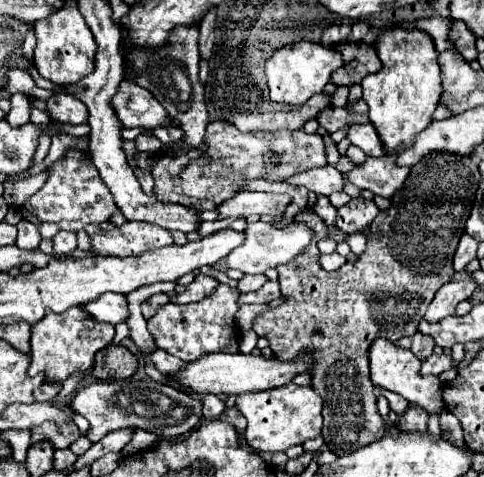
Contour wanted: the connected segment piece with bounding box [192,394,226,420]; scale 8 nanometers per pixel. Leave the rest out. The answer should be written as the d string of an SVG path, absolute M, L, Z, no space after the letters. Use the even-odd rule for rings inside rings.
M192 394L192 398L198 398L198 400L202 400L204 402L204 408L202 408L202 414L204 414L204 418L206 420L218 420L220 418L220 414L224 412L224 402L222 400L218 400L216 396L212 396L212 394L206 394L206 396L200 396L200 394Z

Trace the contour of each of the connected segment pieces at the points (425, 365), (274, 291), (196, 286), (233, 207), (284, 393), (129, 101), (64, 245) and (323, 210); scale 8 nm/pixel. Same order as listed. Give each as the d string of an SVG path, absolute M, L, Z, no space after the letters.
M432 354L430 358L426 358L426 360L422 362L420 374L424 374L424 376L428 376L428 374L440 376L444 370L450 370L452 366L454 366L454 364L452 364L452 358L450 358L450 356L446 356L446 354L436 356L436 354Z
M266 282L260 290L256 292L248 292L248 294L240 294L238 302L240 304L270 304L272 300L280 298L280 286L278 282Z
M200 274L200 276L194 278L194 282L190 282L190 284L186 286L184 292L172 296L170 302L174 302L174 304L190 304L190 302L198 302L198 300L202 300L204 296L212 294L216 286L218 286L218 282L216 282L214 278L202 276L202 274Z
M238 192L230 200L222 202L216 212L218 220L226 218L248 218L252 214L270 214L270 216L280 216L284 214L286 206L290 202L290 196L286 194L266 194L266 192Z
M286 384L276 390L240 394L236 408L248 420L246 442L260 452L286 452L290 446L320 436L322 430L322 398L310 386Z
M126 80L120 82L120 88L112 100L112 106L116 110L118 120L124 124L124 128L154 130L154 128L174 126L166 110L162 108L162 104L148 90Z
M58 232L54 236L54 252L58 256L62 254L70 254L76 250L76 234L68 234L68 232Z
M316 196L316 202L312 206L312 210L326 222L326 224L334 224L334 218L336 218L336 208L330 204L328 198L324 196Z

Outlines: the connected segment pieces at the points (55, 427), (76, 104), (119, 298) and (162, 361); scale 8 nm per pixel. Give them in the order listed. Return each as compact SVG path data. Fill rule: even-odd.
M44 422L44 424L36 426L36 428L32 428L30 432L32 432L32 442L48 438L54 444L54 448L68 448L80 436L74 422L70 422L70 424Z
M66 92L50 96L46 100L46 110L52 120L60 120L64 124L82 124L88 120L88 108Z
M102 294L96 302L84 304L84 310L92 314L100 322L108 322L112 326L126 322L130 312L128 312L128 300L122 294Z
M156 348L156 350L152 350L150 354L146 354L148 356L148 360L158 368L158 370L162 370L164 374L168 372L178 372L178 368L182 368L184 366L184 362L180 360L180 358L176 358L176 356L172 356L172 354L168 354L168 352L164 352L162 348Z

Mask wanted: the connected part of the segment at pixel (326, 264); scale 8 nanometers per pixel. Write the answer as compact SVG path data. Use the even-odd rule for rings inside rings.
M332 252L332 254L322 254L320 256L320 264L324 270L332 272L332 270L338 270L342 264L346 264L346 258L340 256L338 252Z

